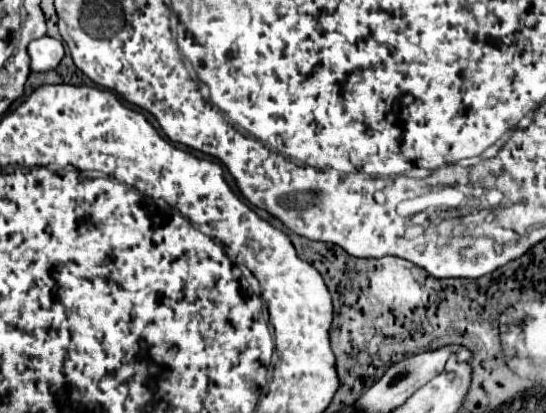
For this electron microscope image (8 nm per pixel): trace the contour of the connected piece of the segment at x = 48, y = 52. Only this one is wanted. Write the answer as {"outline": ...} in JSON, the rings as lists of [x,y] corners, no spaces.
{"outline":[[[41,37],[29,43],[29,57],[33,71],[51,71],[63,59],[63,43],[53,37]]]}

